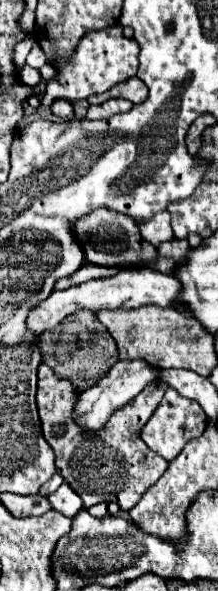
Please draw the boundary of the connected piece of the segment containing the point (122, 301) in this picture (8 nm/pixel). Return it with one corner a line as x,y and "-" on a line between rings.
147,267
141,269
121,269
117,275
113,277
105,277
105,279
93,279
87,281
83,285
77,287
69,287
65,291
53,291
49,295
49,299
45,299
45,303
37,305
29,317
29,331
33,331
35,335
41,335
47,329
53,329
57,323
61,323
61,319
65,319
65,315
71,315
73,311
99,311
99,309
135,309
141,305
157,305
163,309
177,309
181,313
185,313
187,317
193,317
185,307
177,307
173,303
175,295
181,293
181,283
177,283
177,279
173,279
173,275
167,273
159,273

